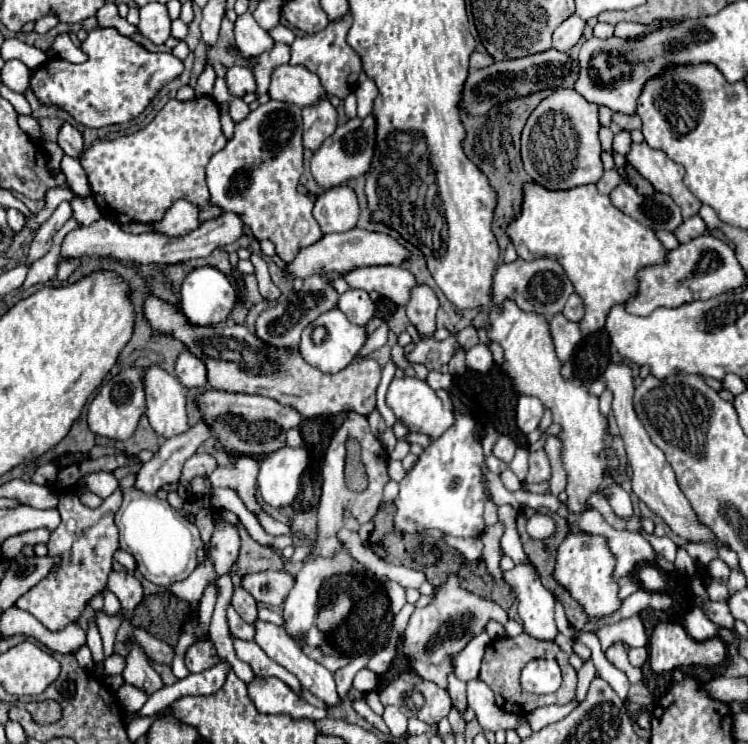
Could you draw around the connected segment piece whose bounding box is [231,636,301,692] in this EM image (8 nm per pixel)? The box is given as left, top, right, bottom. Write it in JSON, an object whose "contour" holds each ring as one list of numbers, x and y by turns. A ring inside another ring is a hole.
{"contour":[[231,636,231,640,233,640,233,646,237,657,243,660,243,662,247,662,247,664,253,668,253,672,255,672,257,676,261,676,261,678,275,676,275,678,283,680,285,684,289,684,295,692,301,690,299,680,297,680,293,674,289,674,285,668,281,668,277,662,273,662,255,642,237,640,235,636]]}

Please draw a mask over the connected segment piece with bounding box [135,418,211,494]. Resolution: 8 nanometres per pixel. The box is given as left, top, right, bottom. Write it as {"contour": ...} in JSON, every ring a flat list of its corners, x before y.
{"contour":[[201,418,189,432,165,440,157,448,155,456,141,466,135,486,143,492,155,494,157,488,165,486,167,482,177,482,185,460,191,458,199,448,199,444,205,442,209,436,211,436,211,428]]}

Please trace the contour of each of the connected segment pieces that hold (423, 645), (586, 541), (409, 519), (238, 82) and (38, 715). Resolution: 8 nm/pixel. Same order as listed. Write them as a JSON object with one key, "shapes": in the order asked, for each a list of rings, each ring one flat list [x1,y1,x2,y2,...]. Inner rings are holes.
{"shapes":[[[449,574,447,580,435,588,433,600,425,608,415,608,411,614,403,632,403,656,409,660,409,666,415,674,447,690,447,676,455,670,455,656,469,644,471,638,485,632,489,620,505,624,509,618,499,604,465,590,459,582,459,576]],[[569,524,569,534,557,548,553,578,559,584,567,584,567,592,575,600,583,600,585,614,611,616,621,608,623,600,617,596,619,584,613,578,613,570,615,570,615,556,607,548,607,540,603,540,603,536,589,534,581,528]],[[447,430,439,440,423,450,417,464,399,482,399,496,395,498,397,514,395,528,401,532,439,530,443,534,473,538,485,530,483,520,483,450,473,434,463,430]],[[231,66,225,74,227,88,233,96,243,96,255,92,255,76,247,66]],[[45,700,45,702,35,702,31,706,31,714,35,716,37,724,51,724,57,722,61,716,61,708,55,700]]]}

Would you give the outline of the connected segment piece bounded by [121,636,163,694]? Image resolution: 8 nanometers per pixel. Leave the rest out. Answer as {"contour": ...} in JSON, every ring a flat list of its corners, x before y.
{"contour":[[129,636,127,640,127,656,125,656,125,668,123,668,123,680,125,684,131,684,147,694,153,694,155,690,163,688,163,682,159,678,159,674,153,670,143,646]]}

